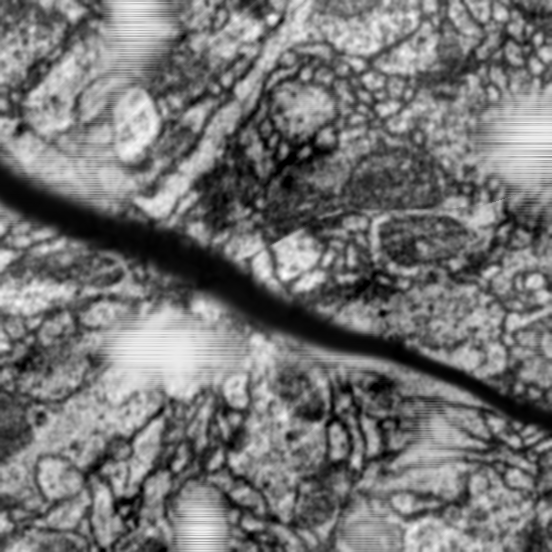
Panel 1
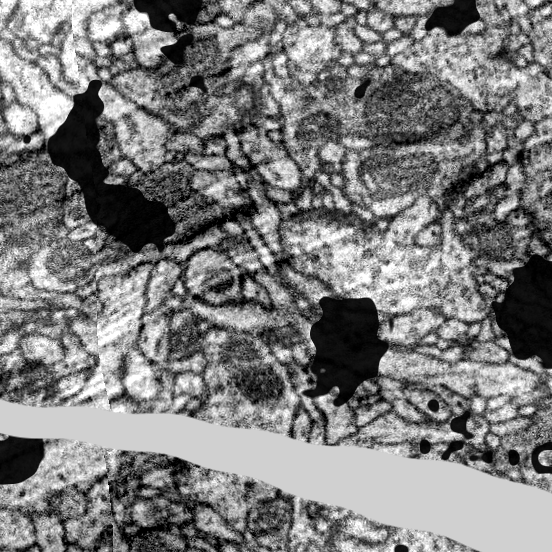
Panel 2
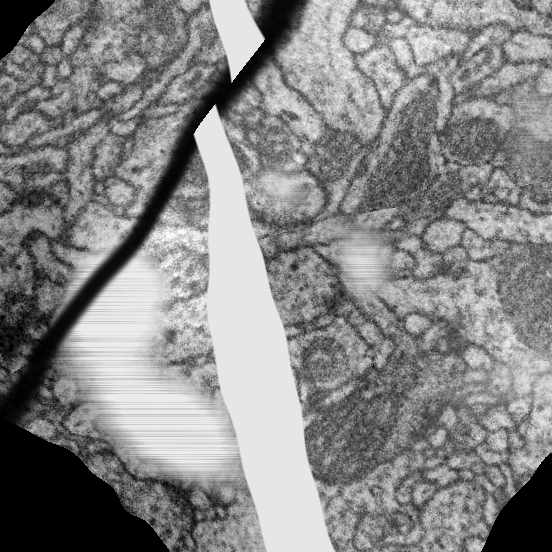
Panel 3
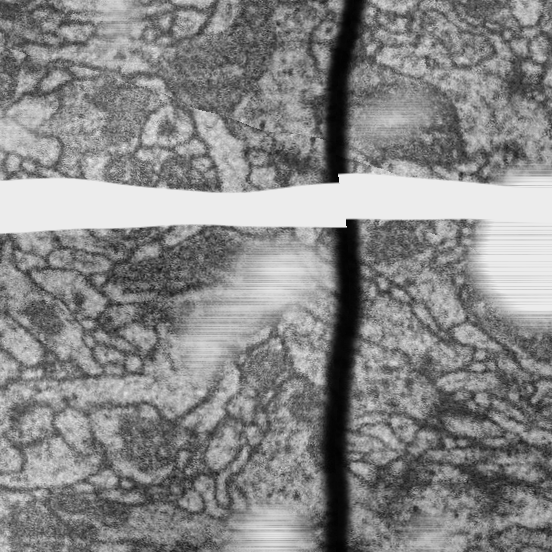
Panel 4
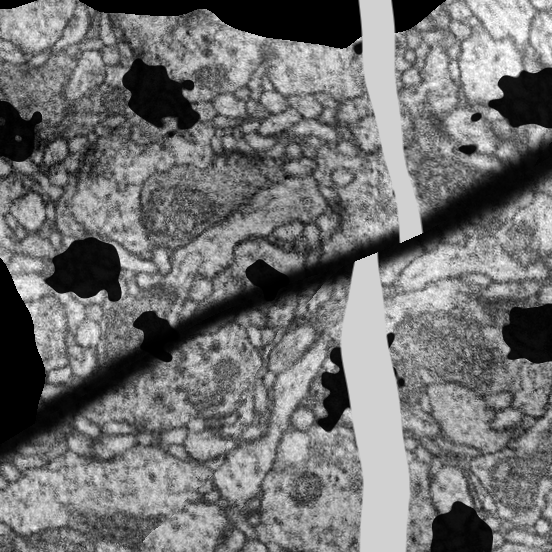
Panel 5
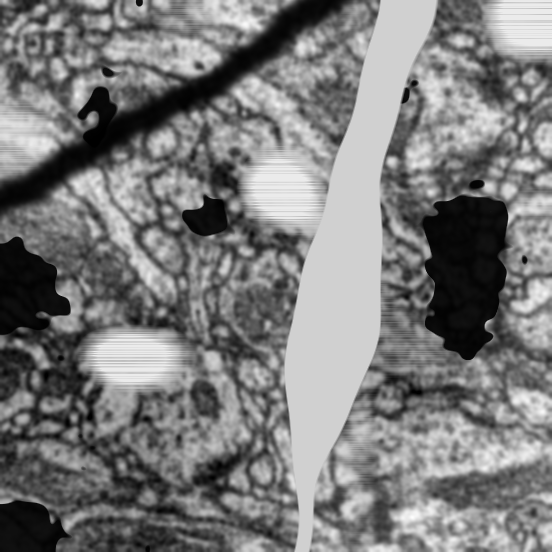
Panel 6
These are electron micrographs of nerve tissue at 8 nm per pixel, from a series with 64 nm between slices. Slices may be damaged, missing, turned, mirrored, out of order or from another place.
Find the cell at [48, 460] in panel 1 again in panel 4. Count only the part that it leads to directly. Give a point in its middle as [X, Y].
[35, 422]

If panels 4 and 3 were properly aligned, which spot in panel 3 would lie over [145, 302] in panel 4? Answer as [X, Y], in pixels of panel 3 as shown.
[399, 94]

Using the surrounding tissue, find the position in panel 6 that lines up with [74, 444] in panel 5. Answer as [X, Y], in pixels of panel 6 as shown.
[510, 416]

